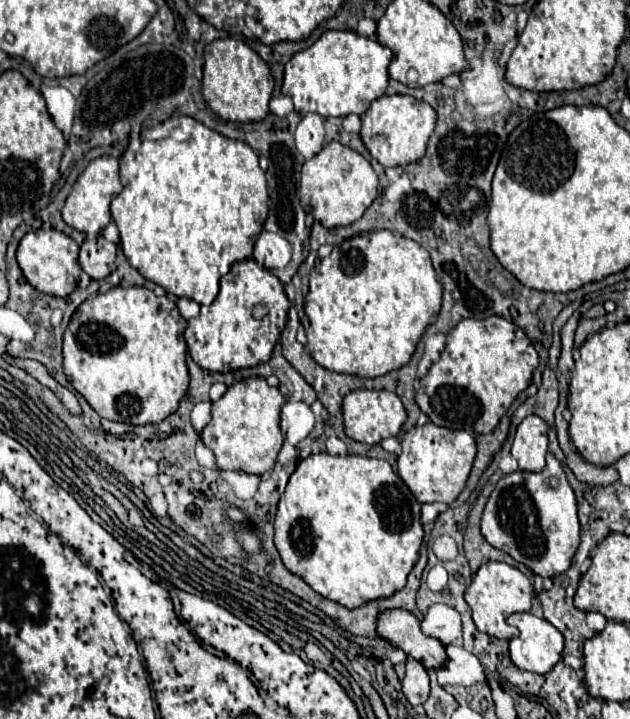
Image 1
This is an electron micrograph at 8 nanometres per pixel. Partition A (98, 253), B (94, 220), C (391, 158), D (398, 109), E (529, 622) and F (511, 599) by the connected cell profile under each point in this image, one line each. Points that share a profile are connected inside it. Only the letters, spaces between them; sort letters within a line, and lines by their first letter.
A
B
C D
E
F

